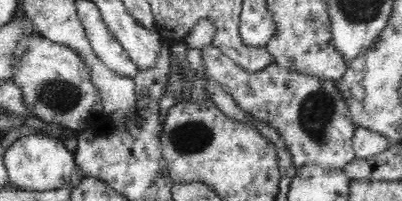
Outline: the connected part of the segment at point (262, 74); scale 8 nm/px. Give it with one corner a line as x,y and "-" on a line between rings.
214,43
205,44
204,46
194,49
193,51
198,53
200,66
205,70
205,75
210,80
220,85
223,92
229,94
230,98
233,98
235,105
247,116
247,118
252,118
253,120
261,122
263,125
269,126
272,130
274,130
279,138
279,146
281,149
286,150
287,153
291,155
291,159
293,160
294,166
297,169
304,168
304,166
308,165
316,165
327,167
328,169
344,170
346,166
350,166
354,158
357,157
353,147
353,138
357,128
356,125
351,121
350,111
346,101
344,100
343,94
338,90
338,87
334,82
320,81
319,78
308,77
307,75
292,72
291,70
281,69
279,66
276,66
272,63
262,68
262,70
251,73
249,70
246,70
244,67
240,66
240,64
234,61
234,59
222,53
222,50
220,50
218,46
214,45

